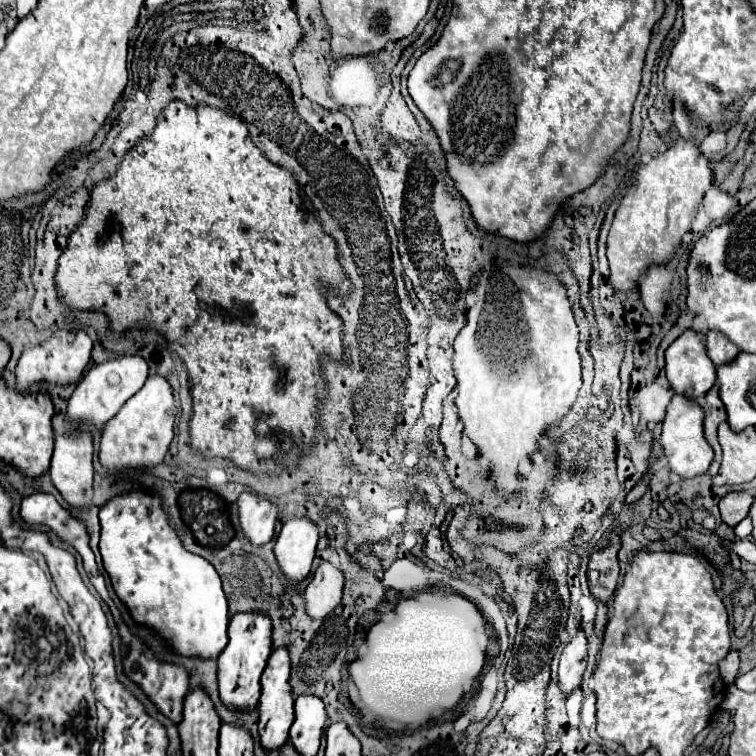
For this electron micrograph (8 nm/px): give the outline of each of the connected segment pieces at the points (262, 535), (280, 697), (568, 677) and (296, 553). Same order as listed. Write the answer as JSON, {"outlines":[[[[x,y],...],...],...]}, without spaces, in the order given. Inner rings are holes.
{"outlines":[[[[243,492],[237,500],[237,506],[245,538],[253,546],[267,544],[273,538],[277,506],[251,492]]],[[[287,648],[273,650],[267,668],[261,676],[261,698],[259,698],[259,742],[263,750],[277,750],[281,748],[289,738],[289,728],[295,720],[295,702],[291,696],[289,686],[289,652]],[[271,724],[271,726],[267,726]]],[[[579,630],[577,636],[569,642],[569,646],[563,648],[563,654],[559,660],[557,686],[565,698],[571,696],[581,686],[585,664],[587,664],[587,638],[583,630]]],[[[293,518],[283,524],[273,546],[273,554],[287,580],[301,582],[307,578],[315,558],[317,540],[317,526],[309,518]]]]}

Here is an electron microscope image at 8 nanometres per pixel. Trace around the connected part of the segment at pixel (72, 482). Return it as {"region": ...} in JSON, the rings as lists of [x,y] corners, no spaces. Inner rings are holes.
{"region":[[[75,430],[71,436],[55,436],[55,452],[51,458],[49,476],[53,486],[59,490],[63,500],[73,508],[91,508],[93,506],[93,444],[89,432]]]}

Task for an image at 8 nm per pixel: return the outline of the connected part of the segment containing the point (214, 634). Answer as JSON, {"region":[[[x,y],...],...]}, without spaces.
{"region":[[[141,492],[115,496],[101,508],[99,520],[101,520],[99,552],[103,558],[103,568],[111,578],[115,594],[131,612],[131,618],[139,626],[151,628],[163,640],[163,644],[169,646],[171,652],[179,656],[203,660],[217,658],[227,646],[227,626],[229,626],[227,598],[221,590],[219,574],[205,558],[191,554],[183,548],[175,530],[167,522],[159,496]]]}

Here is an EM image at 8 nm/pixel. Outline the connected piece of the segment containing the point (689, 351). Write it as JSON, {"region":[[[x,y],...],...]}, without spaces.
{"region":[[[685,330],[665,352],[665,358],[667,358],[665,372],[667,372],[667,380],[671,382],[671,388],[677,394],[683,394],[693,400],[699,400],[701,396],[705,396],[705,392],[709,392],[709,388],[715,384],[715,378],[717,378],[715,366],[711,364],[711,360],[707,360],[707,348],[703,340],[705,340],[703,332]]]}

